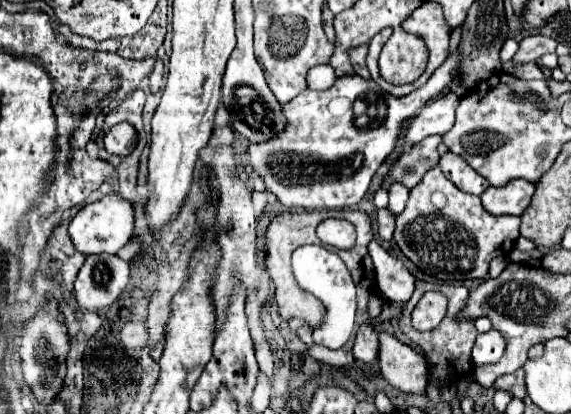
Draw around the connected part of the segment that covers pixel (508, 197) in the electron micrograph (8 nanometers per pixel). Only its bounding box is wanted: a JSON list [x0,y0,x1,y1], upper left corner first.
[482,179,536,215]

